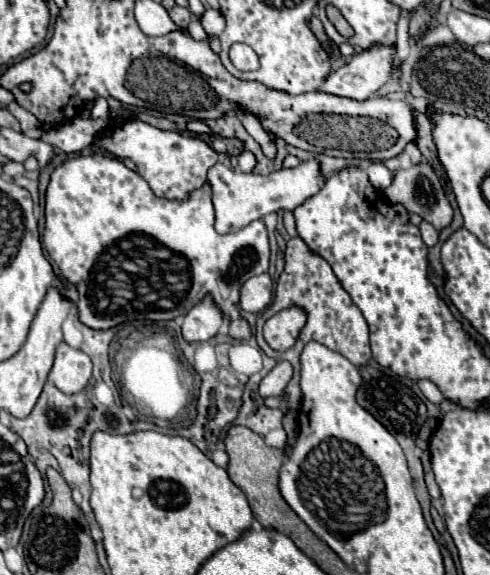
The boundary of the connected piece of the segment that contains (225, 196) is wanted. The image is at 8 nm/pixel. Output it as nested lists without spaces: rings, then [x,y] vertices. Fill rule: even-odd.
[[[316,160],[302,162],[300,166],[296,166],[292,170],[282,168],[278,172],[268,174],[268,176],[258,176],[252,172],[244,174],[240,170],[230,170],[228,166],[218,162],[208,170],[208,182],[210,182],[212,192],[214,192],[212,202],[216,208],[216,230],[226,234],[226,232],[240,230],[246,224],[250,224],[252,220],[258,220],[270,212],[294,210],[306,198],[310,198],[312,194],[316,194],[320,190],[322,176],[318,172]]]

